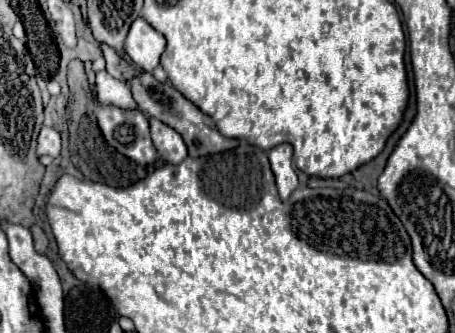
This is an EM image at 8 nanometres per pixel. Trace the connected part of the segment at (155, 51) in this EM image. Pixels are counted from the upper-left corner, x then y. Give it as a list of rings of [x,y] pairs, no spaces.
[[[136,18],[126,38],[126,54],[144,72],[152,72],[160,64],[160,56],[166,50],[166,38],[156,32],[144,18]]]

